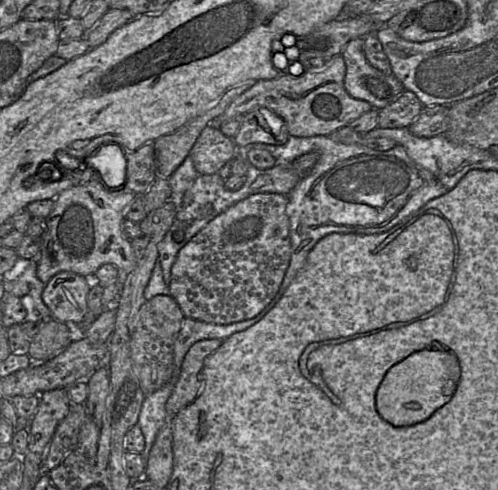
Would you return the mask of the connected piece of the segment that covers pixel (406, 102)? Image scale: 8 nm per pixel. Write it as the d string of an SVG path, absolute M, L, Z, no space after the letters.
M405 90L397 100L379 110L378 128L408 128L422 108L417 96Z

